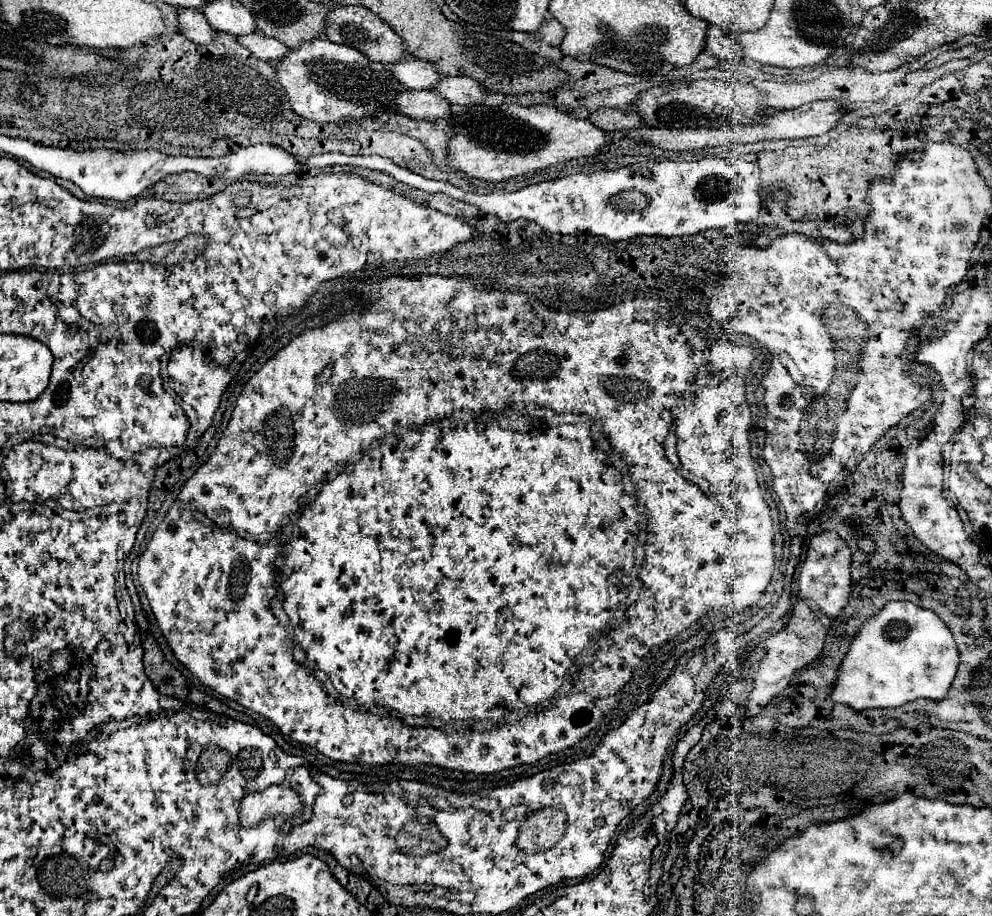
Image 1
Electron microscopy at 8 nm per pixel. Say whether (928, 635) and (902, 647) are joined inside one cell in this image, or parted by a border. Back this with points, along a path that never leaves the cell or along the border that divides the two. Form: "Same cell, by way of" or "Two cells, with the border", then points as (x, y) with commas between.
Same cell, by way of (914, 638)

